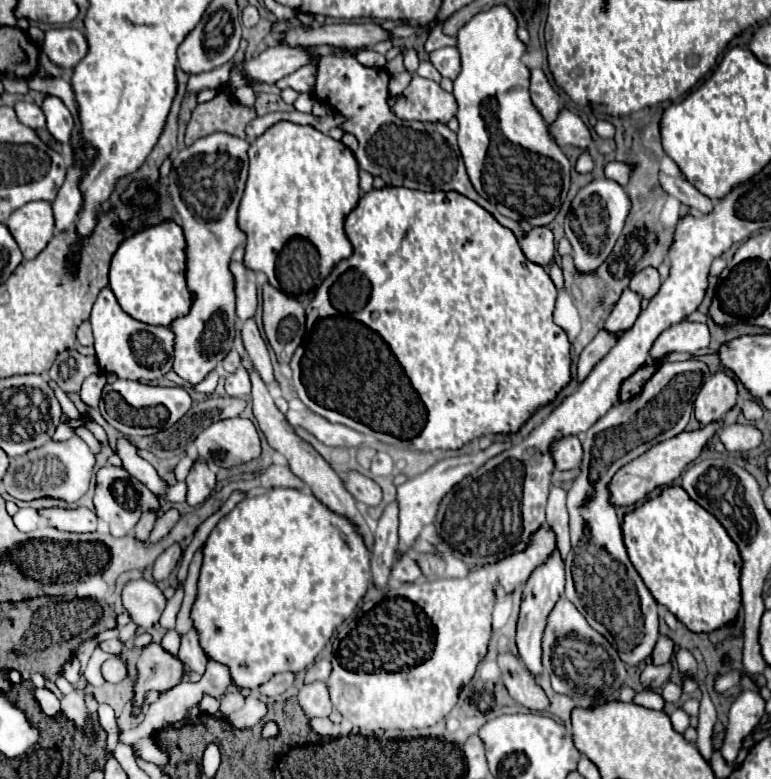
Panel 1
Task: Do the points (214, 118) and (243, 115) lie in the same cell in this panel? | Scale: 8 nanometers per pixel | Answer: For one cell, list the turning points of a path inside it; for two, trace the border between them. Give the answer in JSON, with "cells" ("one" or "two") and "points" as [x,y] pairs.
{"cells":"one","points":[[217,122]]}

